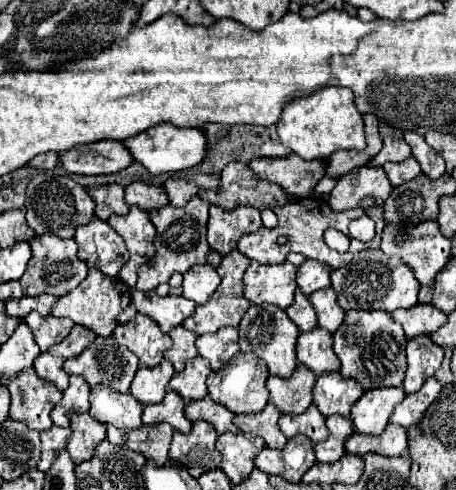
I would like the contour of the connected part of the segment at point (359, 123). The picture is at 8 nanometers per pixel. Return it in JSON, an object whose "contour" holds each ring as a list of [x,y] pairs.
{"contour":[[[324,87],[308,97],[286,103],[278,121],[278,135],[282,145],[302,159],[326,161],[340,149],[362,149],[364,121],[354,105],[354,93],[346,87]]]}

